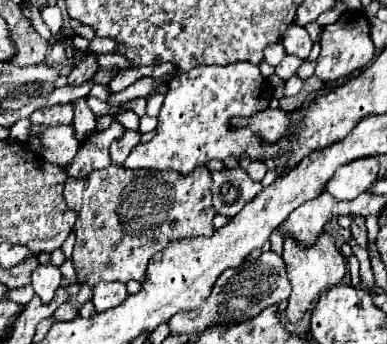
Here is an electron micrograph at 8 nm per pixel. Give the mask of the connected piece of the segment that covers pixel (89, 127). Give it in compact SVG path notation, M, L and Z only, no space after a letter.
M80 97L74 101L74 121L72 121L72 127L76 131L76 137L82 141L86 139L86 135L90 135L94 129L96 129L96 115L88 109L88 103L86 103L86 97Z

